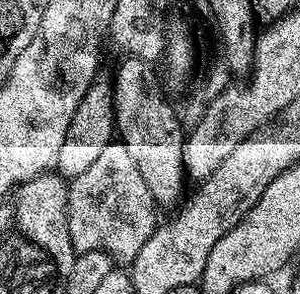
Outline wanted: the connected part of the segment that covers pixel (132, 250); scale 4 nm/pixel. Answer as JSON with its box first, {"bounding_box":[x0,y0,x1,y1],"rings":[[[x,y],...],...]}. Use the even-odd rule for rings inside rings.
{"bounding_box":[67,142,159,264],"rings":[[[109,142],[84,172],[71,179],[68,188],[67,232],[74,251],[101,250],[113,257],[114,263],[132,264],[139,256],[139,248],[157,229],[159,210],[123,143]]]}

